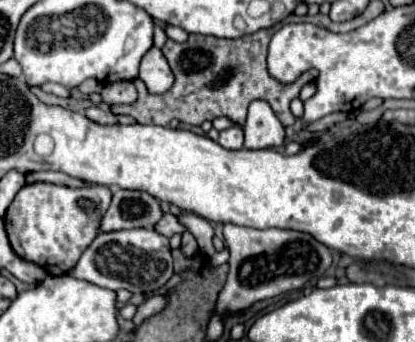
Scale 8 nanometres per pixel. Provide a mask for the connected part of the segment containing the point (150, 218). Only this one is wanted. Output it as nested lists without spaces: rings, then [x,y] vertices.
[[[116,190],[112,204],[102,218],[100,232],[112,230],[130,230],[130,228],[154,228],[156,222],[164,216],[160,200],[148,192],[136,190]]]

